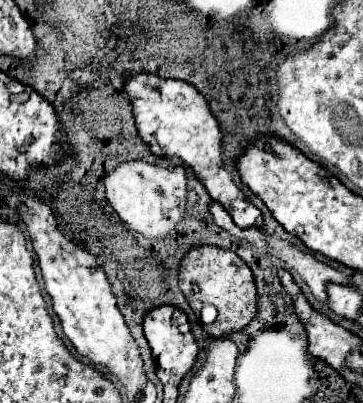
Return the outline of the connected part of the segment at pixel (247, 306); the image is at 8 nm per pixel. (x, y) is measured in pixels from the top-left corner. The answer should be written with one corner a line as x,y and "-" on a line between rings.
219,246
191,248
179,264
179,288
197,316
205,304
213,304
219,310
219,316
213,324
201,324
203,330
213,338
221,338
225,334
241,330
245,322
251,322
257,314
257,292
253,274
249,266
231,250

